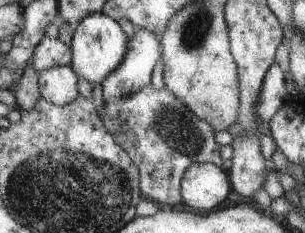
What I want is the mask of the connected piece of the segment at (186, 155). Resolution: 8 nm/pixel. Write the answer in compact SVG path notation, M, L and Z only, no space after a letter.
M149 83L117 102L104 102L103 107L100 116L105 128L139 169L143 199L172 208L182 202L181 177L192 164L213 163L223 168L220 145L214 139L212 126L197 118L167 88L157 89Z

